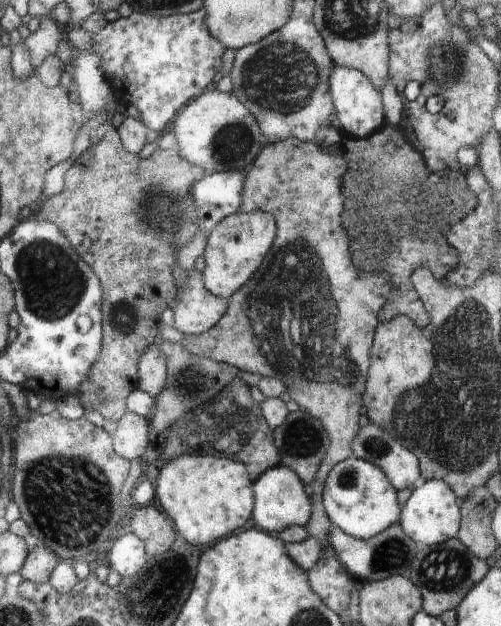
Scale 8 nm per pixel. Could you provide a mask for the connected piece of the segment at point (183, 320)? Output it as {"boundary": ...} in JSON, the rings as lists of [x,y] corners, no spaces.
{"boundary":[[[195,268],[189,270],[189,276],[185,276],[185,286],[178,288],[178,296],[172,305],[173,310],[173,328],[183,333],[183,335],[199,335],[207,333],[207,330],[214,329],[221,319],[226,315],[229,309],[228,300],[213,295],[203,283],[203,276]]]}

